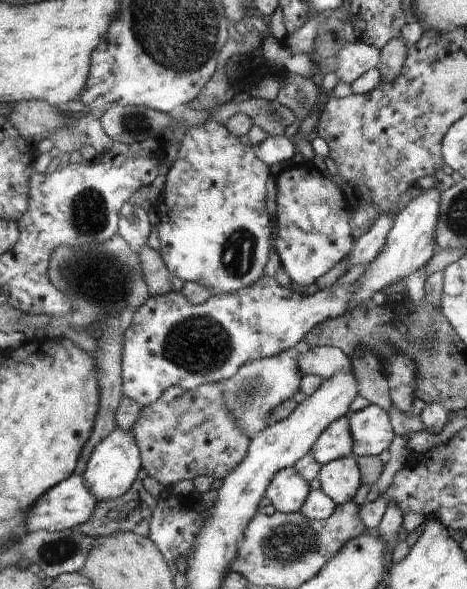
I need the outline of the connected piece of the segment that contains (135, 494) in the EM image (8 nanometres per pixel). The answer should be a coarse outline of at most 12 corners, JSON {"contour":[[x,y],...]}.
{"contour":[[137,479],[122,497],[99,500],[77,529],[97,539],[148,537],[158,497]]}

